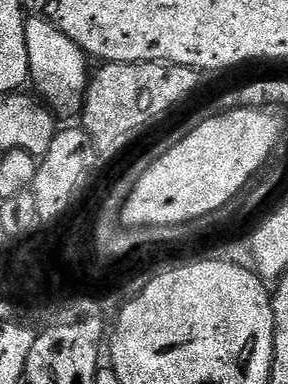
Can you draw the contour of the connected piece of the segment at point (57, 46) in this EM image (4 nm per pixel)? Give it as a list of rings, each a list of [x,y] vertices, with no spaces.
[[[40,16],[27,19],[26,49],[28,50],[30,82],[37,90],[35,93],[55,115],[59,117],[77,115],[82,109],[90,77],[90,69],[88,70],[90,62],[83,49],[58,27]]]

